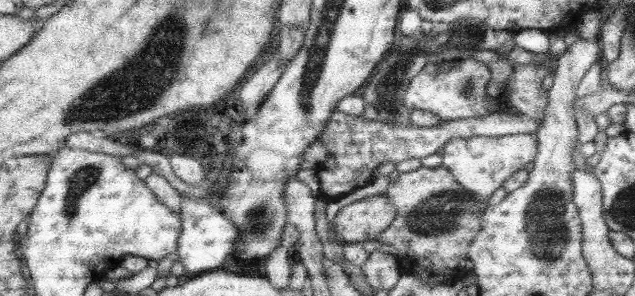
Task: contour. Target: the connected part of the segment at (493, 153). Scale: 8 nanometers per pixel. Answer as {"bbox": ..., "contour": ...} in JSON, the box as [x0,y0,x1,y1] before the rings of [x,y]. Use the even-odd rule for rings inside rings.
{"bbox":[441,133,536,212],"contour":[[[527,133],[495,138],[477,135],[469,138],[451,137],[441,150],[441,165],[449,170],[455,182],[471,193],[479,205],[479,212],[483,212],[491,192],[499,188],[510,174],[523,169],[528,162],[533,162],[536,146],[535,136]]]}

